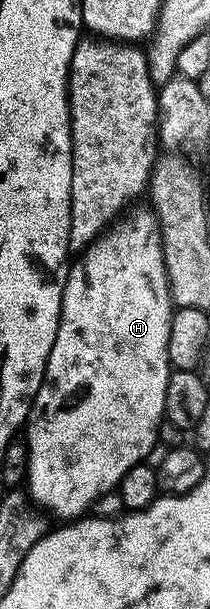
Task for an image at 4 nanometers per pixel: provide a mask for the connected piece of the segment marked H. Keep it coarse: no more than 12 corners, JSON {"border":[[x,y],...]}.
{"border":[[152,212],[71,263],[26,488],[87,515],[165,419]]}

